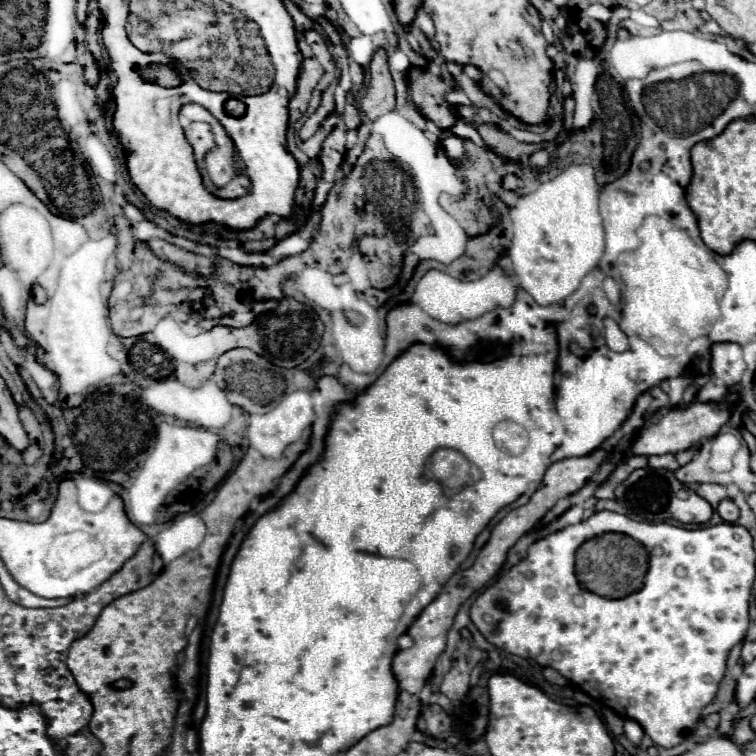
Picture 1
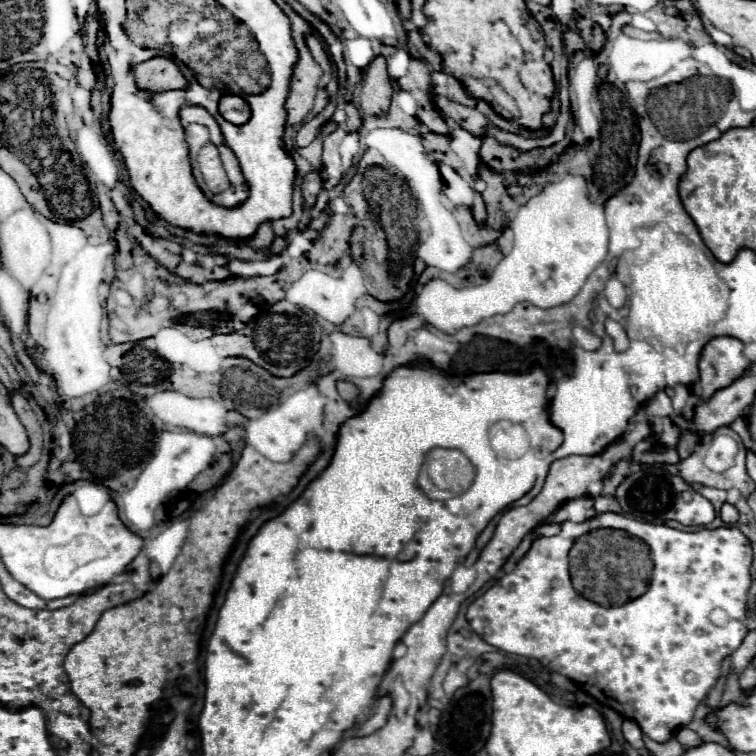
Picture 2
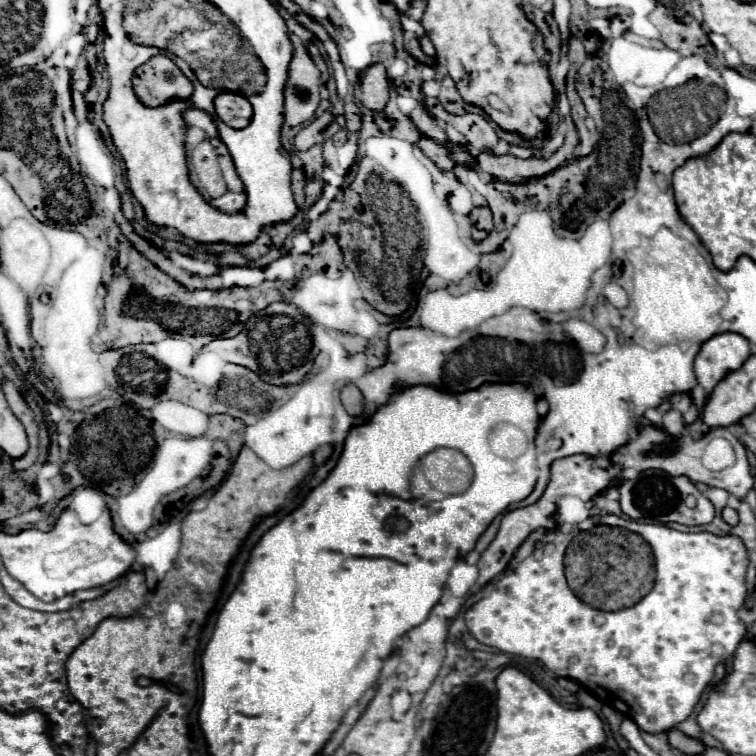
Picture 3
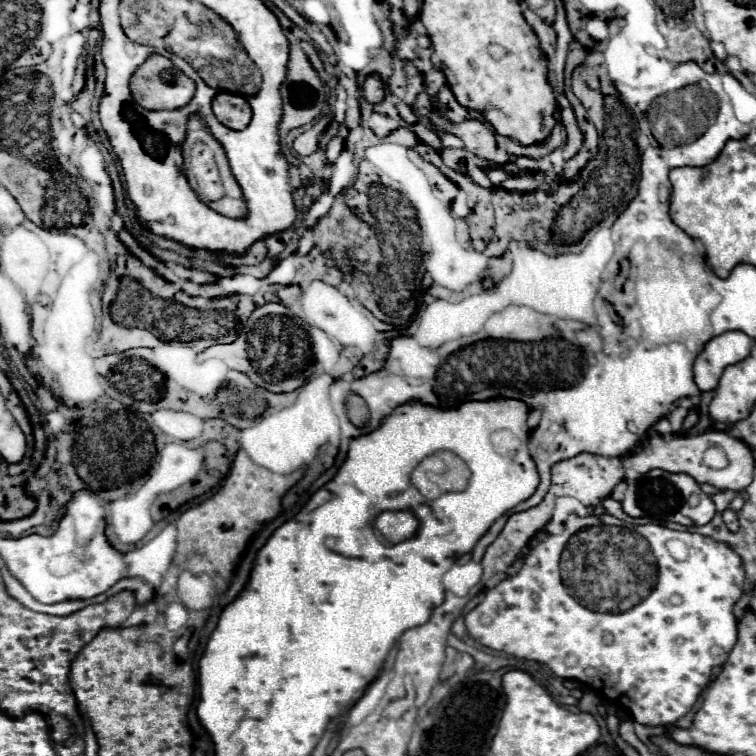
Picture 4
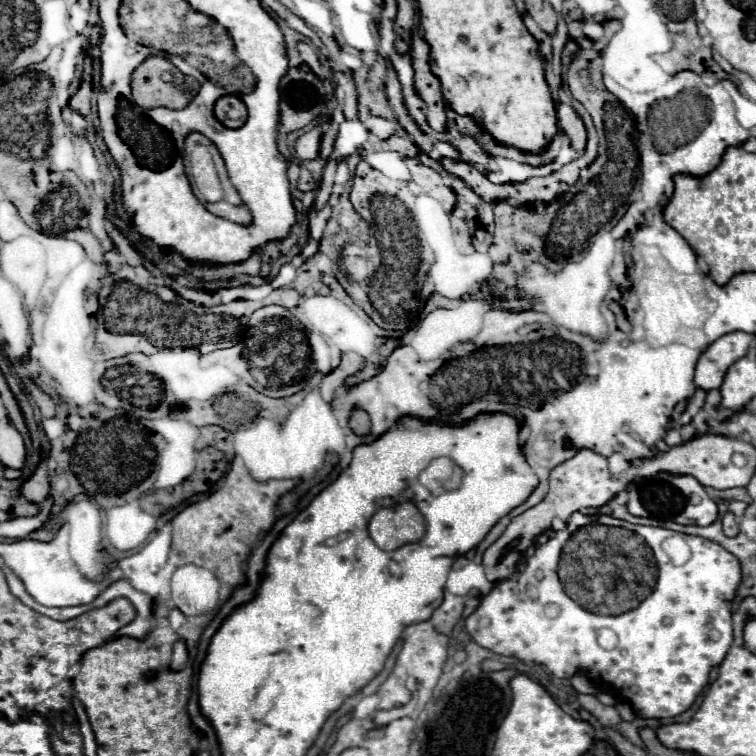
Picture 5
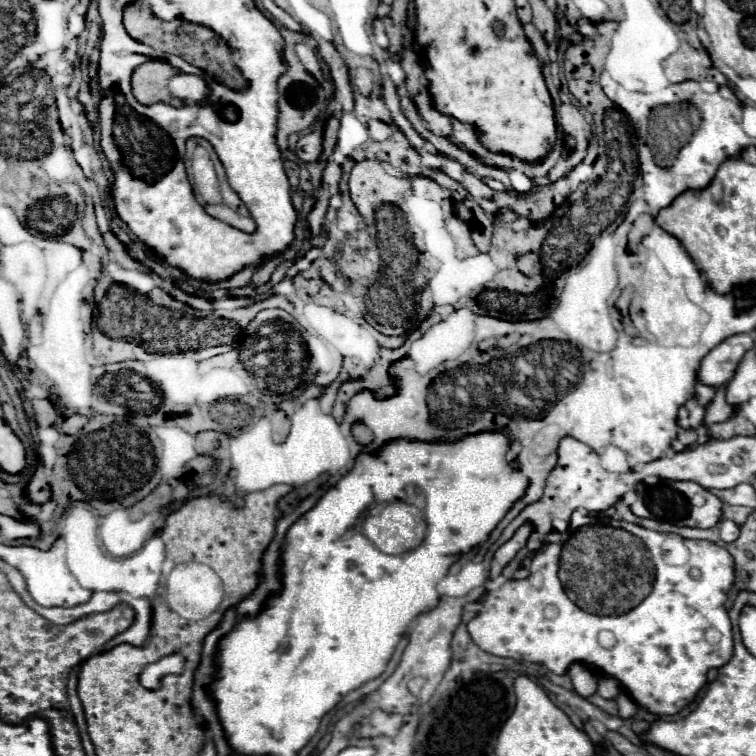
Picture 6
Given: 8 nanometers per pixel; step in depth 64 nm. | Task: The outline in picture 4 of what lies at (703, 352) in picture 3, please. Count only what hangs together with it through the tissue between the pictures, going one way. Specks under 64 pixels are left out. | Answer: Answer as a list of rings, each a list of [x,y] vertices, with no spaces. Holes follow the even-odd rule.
[[[724,332],[712,338],[694,362],[694,382],[702,392],[714,390],[728,364],[744,360],[750,352],[752,338],[744,332]]]

